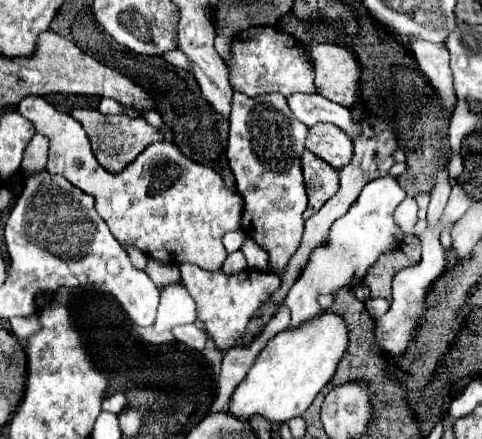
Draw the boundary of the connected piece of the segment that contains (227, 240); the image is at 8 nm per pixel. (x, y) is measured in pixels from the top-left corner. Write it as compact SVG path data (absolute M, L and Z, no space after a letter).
M241 230L225 234L225 238L223 238L225 250L227 250L227 252L235 252L235 250L239 250L239 248L241 248L241 242L243 242L243 240L245 240L245 232L241 232Z

